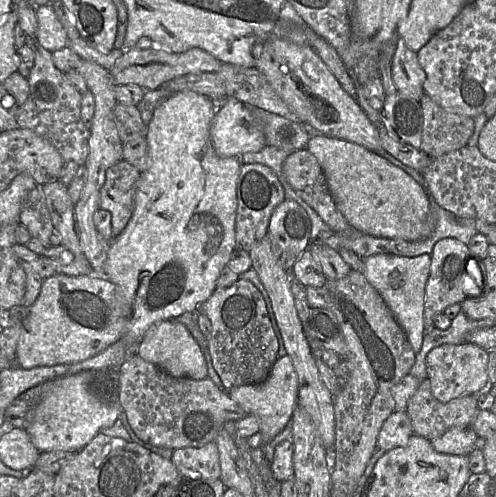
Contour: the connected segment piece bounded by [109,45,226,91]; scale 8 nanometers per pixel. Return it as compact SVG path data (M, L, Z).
M154 45L148 49L138 47L130 49L115 62L109 73L116 86L137 84L148 91L158 89L167 81L187 74L216 72L221 64L226 63L220 62L200 48L191 48L182 53L172 53Z

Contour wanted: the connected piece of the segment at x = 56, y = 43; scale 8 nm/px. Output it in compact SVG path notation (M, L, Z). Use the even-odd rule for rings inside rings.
M52 4L37 7L36 16L38 19L36 37L46 50L54 52L68 45L67 34L57 18Z

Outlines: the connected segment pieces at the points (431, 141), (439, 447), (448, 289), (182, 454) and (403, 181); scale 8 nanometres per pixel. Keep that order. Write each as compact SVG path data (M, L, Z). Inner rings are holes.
M428 94L420 99L423 109L423 136L420 150L436 158L468 145L474 119L439 106Z
M471 426L454 427L441 437L431 439L437 452L450 455L468 455L477 446L478 435Z
M445 238L438 241L431 253L430 274L426 283L424 301L424 335L434 326L433 318L436 314L443 313L450 305L461 303L470 295L472 287L471 275L477 276L475 263L467 244L455 238Z
M215 442L201 447L174 449L171 461L182 479L220 479L219 452Z
M313 136L307 149L318 160L337 209L357 231L377 238L418 241L435 228L426 189L399 167L360 145Z

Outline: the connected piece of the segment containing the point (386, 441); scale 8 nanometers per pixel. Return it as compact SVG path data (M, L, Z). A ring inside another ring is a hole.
M394 411L383 423L378 435L377 449L387 452L405 446L414 435L407 411Z

